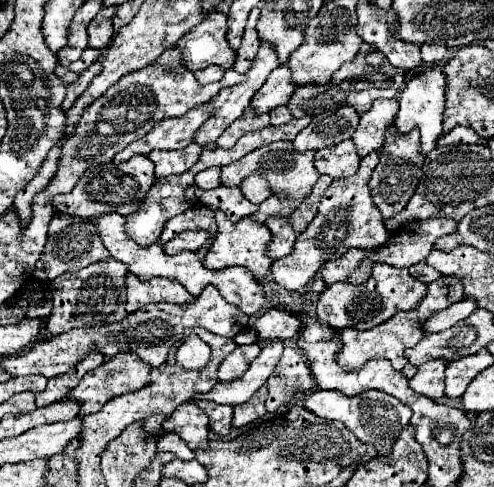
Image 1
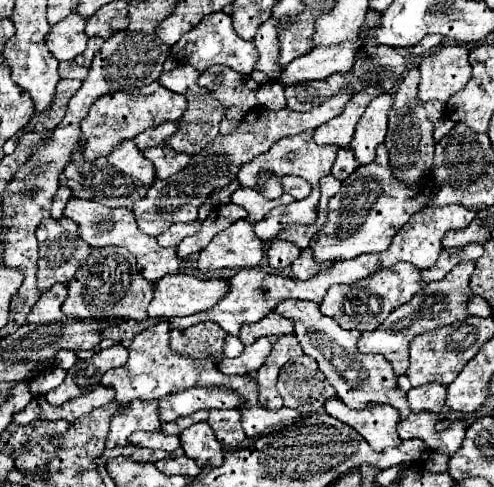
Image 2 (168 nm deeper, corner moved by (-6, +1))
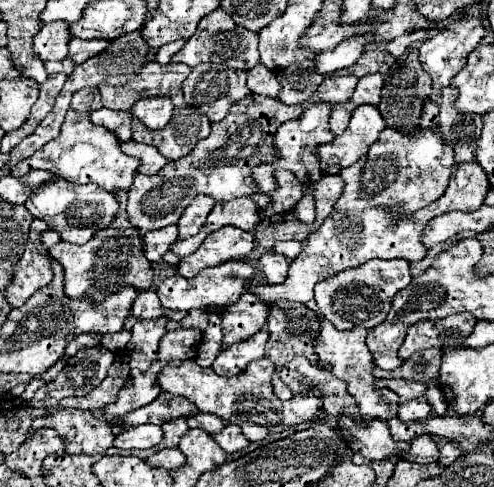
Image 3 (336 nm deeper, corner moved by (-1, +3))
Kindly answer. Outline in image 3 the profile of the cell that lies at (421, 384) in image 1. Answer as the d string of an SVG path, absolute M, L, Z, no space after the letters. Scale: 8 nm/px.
M421 396L421 398L413 398L413 400L407 400L399 406L399 418L405 420L405 422L411 422L411 420L423 420L431 414L431 406L429 402Z

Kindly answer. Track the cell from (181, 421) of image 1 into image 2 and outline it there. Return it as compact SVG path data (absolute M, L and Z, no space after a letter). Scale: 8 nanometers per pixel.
M208 422L192 424L190 428L186 428L180 434L180 442L182 442L184 454L194 462L198 462L200 468L204 468L206 464L220 466L224 458L224 448L216 442L216 436L212 434L212 428L208 426Z

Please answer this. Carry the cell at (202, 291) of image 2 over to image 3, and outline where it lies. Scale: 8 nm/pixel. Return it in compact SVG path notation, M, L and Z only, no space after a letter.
M229 260L221 266L207 268L195 278L183 278L183 276L169 276L159 284L159 300L161 306L167 310L193 310L193 308L205 308L209 304L235 304L239 296L243 294L243 288L247 286L247 280L253 278L255 268L249 262L243 260Z

